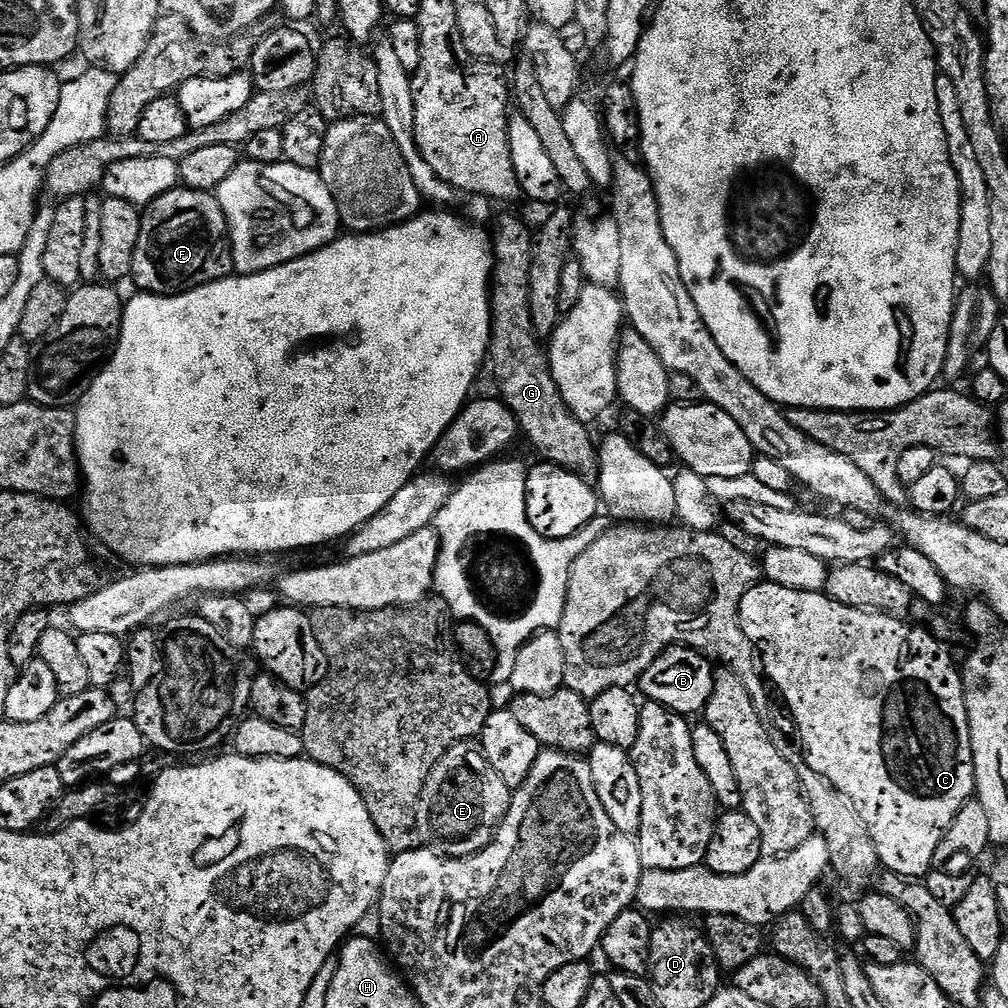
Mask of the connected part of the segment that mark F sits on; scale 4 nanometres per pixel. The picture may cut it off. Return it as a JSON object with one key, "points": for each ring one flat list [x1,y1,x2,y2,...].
{"points":[[177,186,172,191,162,194,153,204,147,205,143,213,144,221,142,230,138,234,138,246,134,250,134,266,132,267,131,279,136,280,136,284,141,293,151,294,154,296,179,296,182,292,189,292,195,288,201,288,203,284,212,284,215,280,224,280,227,276,233,275,232,267,232,239,228,236,228,223,226,214,222,206,216,201,215,195,210,192,195,192,192,188]]}

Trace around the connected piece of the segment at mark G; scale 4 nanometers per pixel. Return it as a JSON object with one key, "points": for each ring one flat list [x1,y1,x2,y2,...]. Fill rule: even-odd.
{"points":[[504,216,494,228,494,263,492,265,492,287,490,299,492,302,492,339,488,346,492,376,500,387,499,399,503,400,513,414,519,431,536,447,541,461,556,464,559,468,573,472,583,480,592,482,600,474,600,454,597,441,592,441,588,433,589,425,579,420,566,406,560,397,558,386,552,377,552,368,548,365,548,354,540,337,536,335,534,322,531,321,530,308,530,272,532,260,533,229,528,229,516,216]]}

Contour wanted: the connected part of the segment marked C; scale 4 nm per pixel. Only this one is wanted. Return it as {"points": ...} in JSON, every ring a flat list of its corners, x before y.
{"points":[[757,582,740,603,742,630,746,638,750,638,750,642,755,644,767,679,774,688,776,683,775,691,777,693,780,691,784,695,784,700,792,711,792,720,800,731,798,743,810,770,818,770,818,774,830,778,830,782,834,782,834,786,838,786,842,794,848,795,854,801,854,806,874,842,880,864,887,871,905,878,924,878,933,871,934,850,938,850,938,842,942,842,958,810,962,810,965,802,973,799,976,790,976,767,970,746,970,722,966,714,964,678,961,669,952,661,943,639,937,638,927,627,915,628,908,623,912,622,899,616,888,616,884,612,866,612,862,608,846,606,842,602,831,600,824,592,790,590,786,586,778,586,771,582]]}

